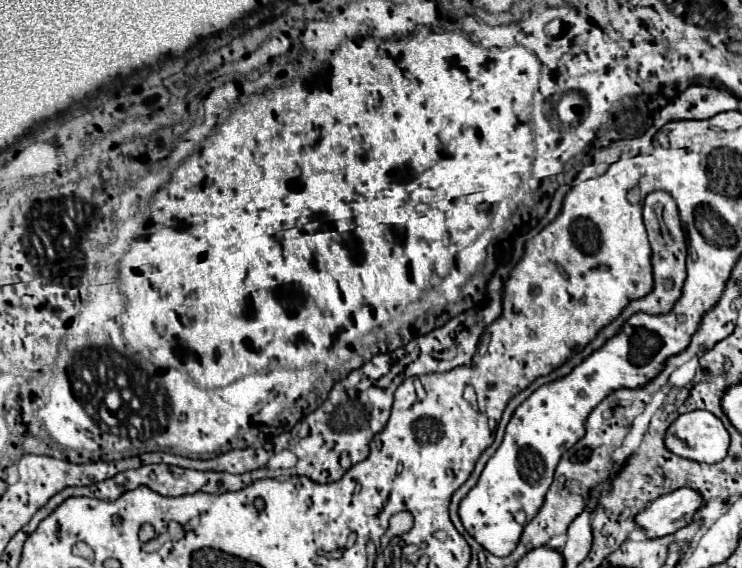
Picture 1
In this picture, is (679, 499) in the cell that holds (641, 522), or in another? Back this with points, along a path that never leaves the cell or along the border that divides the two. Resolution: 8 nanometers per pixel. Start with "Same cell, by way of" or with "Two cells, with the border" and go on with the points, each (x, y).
Same cell, by way of (661, 509)

